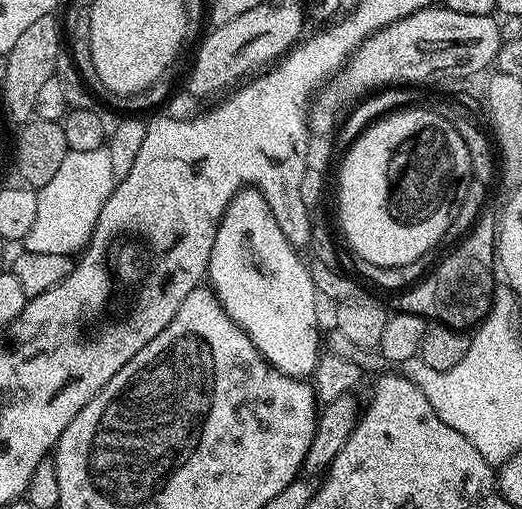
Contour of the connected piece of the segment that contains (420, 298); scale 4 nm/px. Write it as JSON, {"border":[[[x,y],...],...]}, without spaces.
{"border":[[[484,208],[474,226],[439,265],[414,287],[398,292],[392,299],[396,312],[413,313],[455,330],[478,326],[491,311],[497,282],[498,214]]]}

